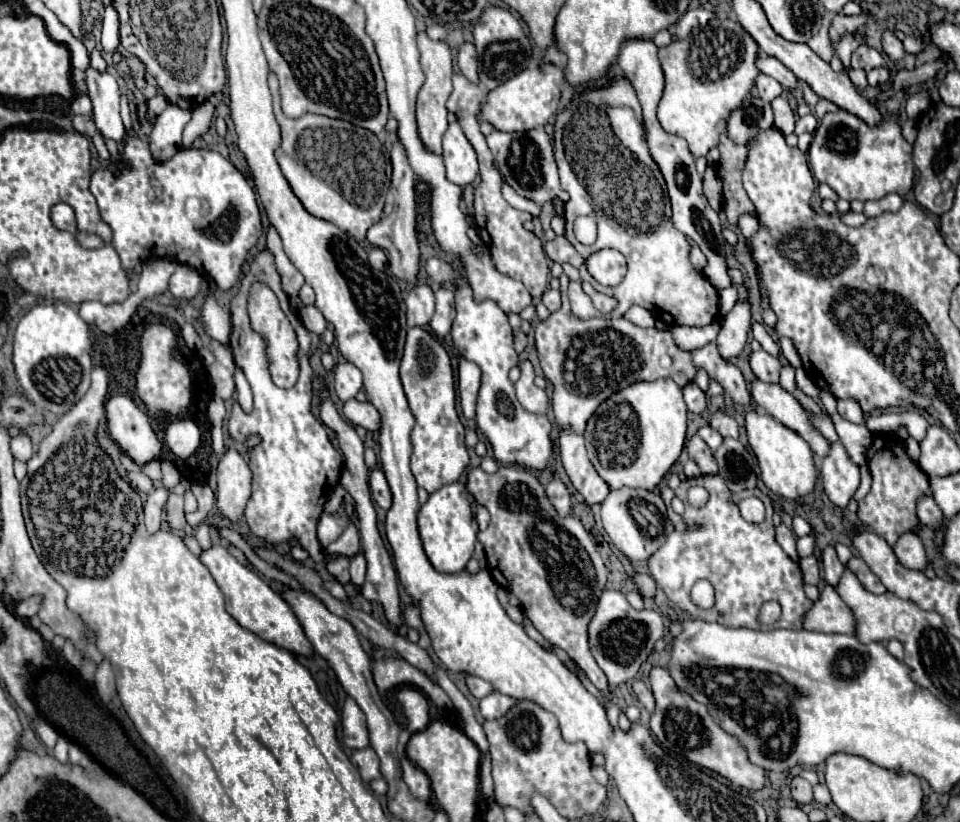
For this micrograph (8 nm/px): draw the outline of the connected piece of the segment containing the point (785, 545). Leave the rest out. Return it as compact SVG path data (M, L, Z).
M778 525L778 527L776 527L776 541L778 541L778 545L780 545L792 559L798 557L798 555L796 555L796 535L794 535L786 525Z

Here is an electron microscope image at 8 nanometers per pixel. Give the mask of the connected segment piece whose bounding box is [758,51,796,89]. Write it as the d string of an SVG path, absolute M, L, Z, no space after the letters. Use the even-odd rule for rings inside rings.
M758 51L758 69L770 77L774 77L784 89L794 89L796 75L778 59L766 55L764 51Z

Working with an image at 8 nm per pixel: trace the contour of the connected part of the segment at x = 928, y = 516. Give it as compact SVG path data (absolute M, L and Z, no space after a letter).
M920 497L918 505L916 505L916 515L928 527L940 527L944 521L944 513L936 505L934 497Z

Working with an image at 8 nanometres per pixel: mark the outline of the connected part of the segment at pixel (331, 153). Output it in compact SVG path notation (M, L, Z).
M270 73L270 91L274 97L274 115L282 129L282 145L276 153L280 169L296 197L314 217L334 223L352 235L358 243L366 241L366 231L380 219L390 189L392 163L384 143L364 127L342 119L306 113L290 119L280 109L278 79Z

